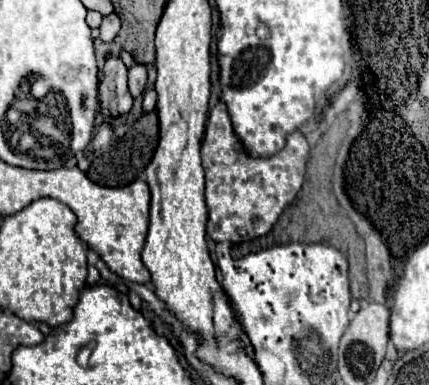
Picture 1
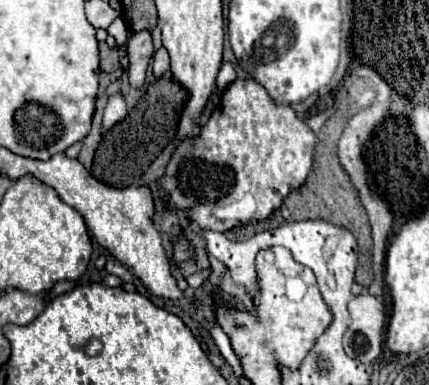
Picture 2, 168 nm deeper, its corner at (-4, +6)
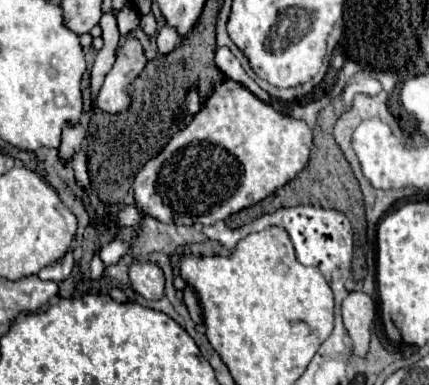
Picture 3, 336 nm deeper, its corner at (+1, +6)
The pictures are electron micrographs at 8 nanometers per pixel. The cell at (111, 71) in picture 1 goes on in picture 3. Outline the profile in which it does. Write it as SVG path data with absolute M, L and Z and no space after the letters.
M123 6L119 12L117 12L117 24L119 24L119 32L121 36L127 36L131 34L137 26L139 26L139 14L133 6Z

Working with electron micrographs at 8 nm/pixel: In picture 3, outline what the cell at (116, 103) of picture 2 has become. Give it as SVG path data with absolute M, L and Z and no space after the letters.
M129 36L123 48L119 48L117 52L115 66L105 76L105 82L97 96L97 106L109 114L123 112L129 106L127 86L141 74L145 64L147 60L143 56L141 44Z

